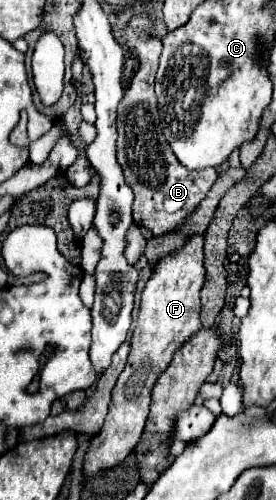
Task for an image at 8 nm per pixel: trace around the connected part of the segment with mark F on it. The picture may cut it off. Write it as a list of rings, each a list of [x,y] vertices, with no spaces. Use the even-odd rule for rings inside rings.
[[[194,235],[174,255],[168,255],[152,271],[146,289],[142,291],[142,305],[138,311],[136,329],[130,339],[130,353],[124,371],[120,373],[114,389],[110,411],[102,429],[94,435],[84,455],[84,477],[98,475],[120,465],[140,441],[144,423],[148,419],[148,407],[152,401],[152,387],[160,373],[170,365],[172,355],[200,329],[200,289],[204,283],[204,237]]]

